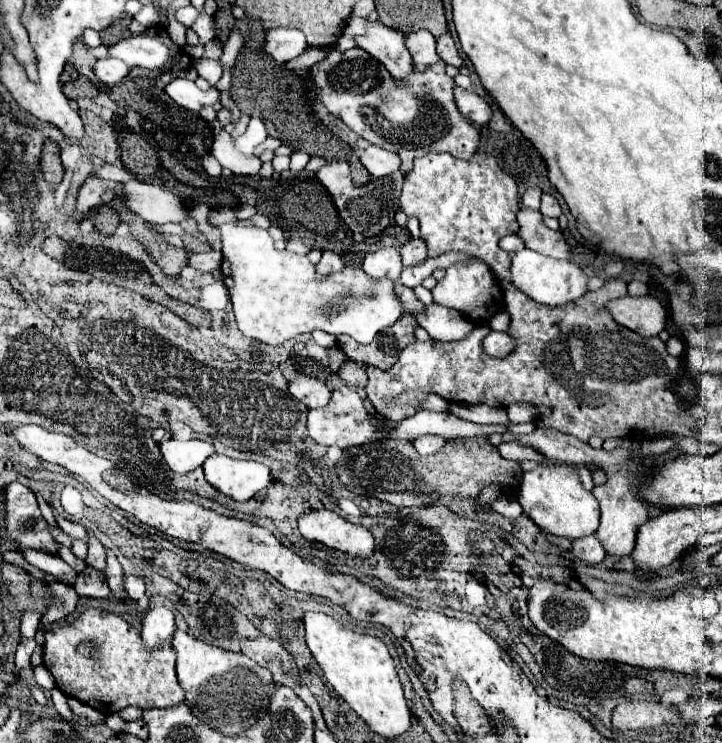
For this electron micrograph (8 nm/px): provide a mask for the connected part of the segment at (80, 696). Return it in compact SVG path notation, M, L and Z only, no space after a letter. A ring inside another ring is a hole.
M87 608L75 622L45 634L43 662L55 676L57 688L91 708L107 714L117 714L127 706L173 708L185 700L183 688L175 676L175 650L165 644L157 652L147 652L141 636L119 616L99 608ZM83 640L93 640L99 658L87 658L77 652Z

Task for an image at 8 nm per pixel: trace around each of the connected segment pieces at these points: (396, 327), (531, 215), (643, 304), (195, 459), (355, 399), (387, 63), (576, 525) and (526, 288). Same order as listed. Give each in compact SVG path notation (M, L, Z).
M395 284L395 294L397 294L397 298L401 300L403 314L401 314L401 318L399 318L393 326L389 326L387 330L379 332L377 338L375 338L371 344L363 346L363 344L355 342L355 340L349 338L349 336L337 336L337 344L339 344L339 348L349 356L349 360L359 362L359 364L365 364L365 366L375 366L375 368L379 368L379 370L389 370L389 368L395 364L399 352L401 352L405 346L409 346L411 342L415 342L415 334L413 334L413 332L415 332L415 328L419 326L419 324L417 324L417 314L425 312L425 304L419 302L417 296L413 294L413 290L407 288L407 286L403 286L403 284Z
M521 208L517 214L517 222L519 222L517 236L523 238L527 248L539 254L551 258L569 258L569 246L563 234L559 230L549 230L547 226L543 226L541 218L543 218L541 212Z
M623 296L605 304L613 320L641 336L657 336L665 326L665 308L653 296Z
M171 436L163 438L159 450L167 466L177 474L187 474L203 466L203 462L215 452L213 444L205 440L175 440Z
M341 386L333 392L331 400L327 406L323 408L315 408L309 410L309 418L307 418L307 432L309 436L323 444L323 446L337 446L337 448L349 448L349 446L359 446L359 444L367 444L371 440L379 440L383 436L389 434L389 430L381 428L377 430L369 420L367 420L367 412L363 406L363 400L359 398L359 394L349 388L349 386Z
M377 20L369 22L367 32L355 38L355 42L359 48L367 50L389 70L395 84L407 82L409 74L413 72L413 62L409 50L405 48L405 34L389 30L387 26L381 26L381 22Z
M551 464L551 466L539 466L531 472L525 472L519 486L517 500L523 506L523 512L543 532L577 540L577 538L585 538L597 532L599 504L591 492L583 490L579 478L575 478L575 472L571 470L573 470L571 466Z
M511 262L511 284L545 306L563 306L587 292L587 276L575 262Z

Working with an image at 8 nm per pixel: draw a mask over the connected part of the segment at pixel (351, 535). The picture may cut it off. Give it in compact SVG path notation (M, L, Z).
M331 510L303 514L299 518L299 532L311 542L319 542L357 558L369 558L375 550L373 536L365 526L355 526Z

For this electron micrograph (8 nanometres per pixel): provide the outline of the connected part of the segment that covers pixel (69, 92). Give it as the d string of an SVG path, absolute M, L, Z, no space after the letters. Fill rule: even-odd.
M83 76L63 84L63 92L71 100L77 100L77 98L95 98L99 94L97 86L89 78L83 78Z

